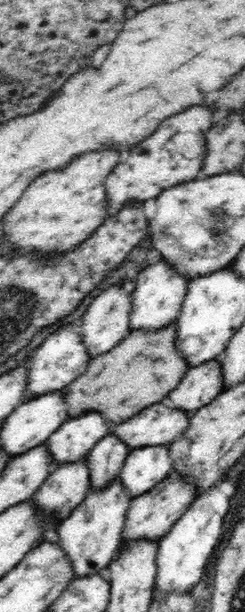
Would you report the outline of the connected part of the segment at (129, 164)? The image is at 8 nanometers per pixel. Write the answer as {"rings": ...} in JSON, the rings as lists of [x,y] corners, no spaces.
{"rings":[[[191,106],[161,122],[149,138],[128,151],[106,178],[109,216],[129,202],[144,203],[149,198],[159,196],[163,190],[200,177],[206,151],[206,132],[214,126],[214,113],[211,106]]]}

